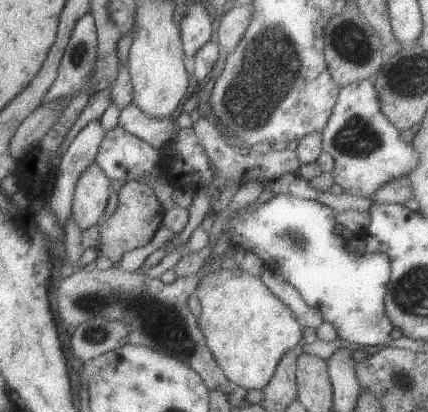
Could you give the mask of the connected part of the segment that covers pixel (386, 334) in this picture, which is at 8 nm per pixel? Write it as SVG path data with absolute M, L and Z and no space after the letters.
M275 194L268 201L263 203L260 202L258 206L255 206L255 203L249 203L238 210L235 210L229 218L227 218L227 222L225 222L225 229L222 232L229 236L229 240L231 240L230 244L233 248L243 250L250 250L251 252L257 254L261 260L263 260L267 269L273 269L275 271L280 272L283 275L284 280L289 282L291 286L295 286L297 290L300 292L302 299L309 306L316 306L321 312L321 316L325 322L331 323L333 327L337 329L338 338L345 339L346 341L357 343L360 345L369 345L372 347L375 346L383 346L387 344L390 340L392 340L390 334L391 330L393 330L393 325L391 324L391 320L386 313L386 308L384 305L384 298L387 292L387 285L390 281L391 274L391 263L389 257L383 253L373 253L367 250L365 253L355 252L353 248L350 246L348 241L345 241L341 235L337 235L333 233L334 226L337 226L337 221L335 221L335 211L319 201L315 199L307 199L305 197L299 198L298 196L293 196L292 194Z

